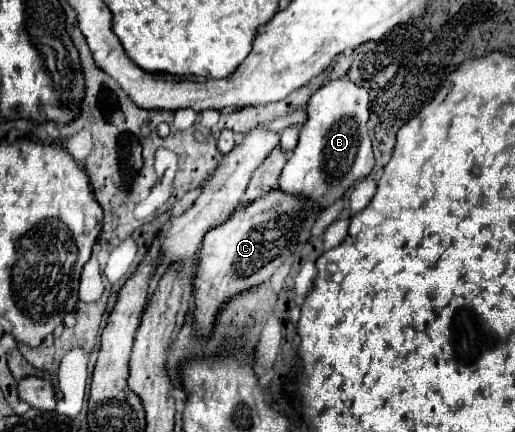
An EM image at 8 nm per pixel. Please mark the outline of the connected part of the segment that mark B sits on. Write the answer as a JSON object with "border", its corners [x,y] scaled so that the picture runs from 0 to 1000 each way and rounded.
{"border":[[[674,174],[631,188],[596,238],[596,280],[581,308],[581,336],[561,363],[542,433],[557,447],[588,447],[639,479],[662,456],[693,414],[720,400],[728,373],[720,322],[713,317],[717,225],[713,206],[685,192]]]}

